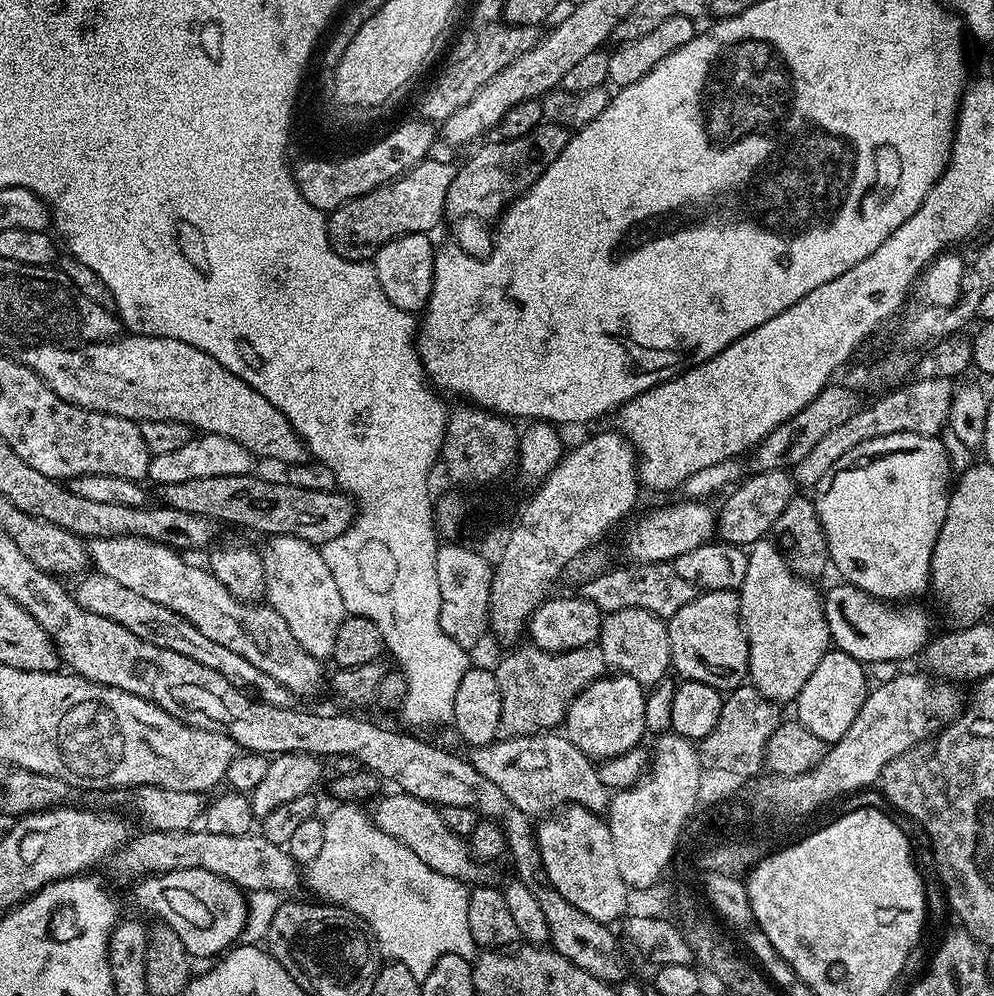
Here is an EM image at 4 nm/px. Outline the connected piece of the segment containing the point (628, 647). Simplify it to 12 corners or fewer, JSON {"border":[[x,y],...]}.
{"border":[[607,613],[598,643],[608,668],[656,684],[672,668],[665,617]]}

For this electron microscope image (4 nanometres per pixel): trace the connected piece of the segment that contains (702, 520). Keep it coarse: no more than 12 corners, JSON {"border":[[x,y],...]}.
{"border":[[681,499],[628,532],[638,564],[662,564],[717,535],[711,503]]}

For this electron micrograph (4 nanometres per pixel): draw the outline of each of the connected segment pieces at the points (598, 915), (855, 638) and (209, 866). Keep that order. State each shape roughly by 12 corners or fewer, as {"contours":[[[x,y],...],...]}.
{"contours":[[[579,806],[535,834],[554,890],[607,925],[629,911],[607,823]],[[853,584],[822,596],[828,638],[865,666],[908,660],[930,639],[915,603]],[[262,834],[133,835],[116,872],[201,868],[245,893],[290,894],[302,872]]]}

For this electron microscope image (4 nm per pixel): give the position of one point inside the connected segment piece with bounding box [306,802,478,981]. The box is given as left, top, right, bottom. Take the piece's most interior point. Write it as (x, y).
(415, 915)

